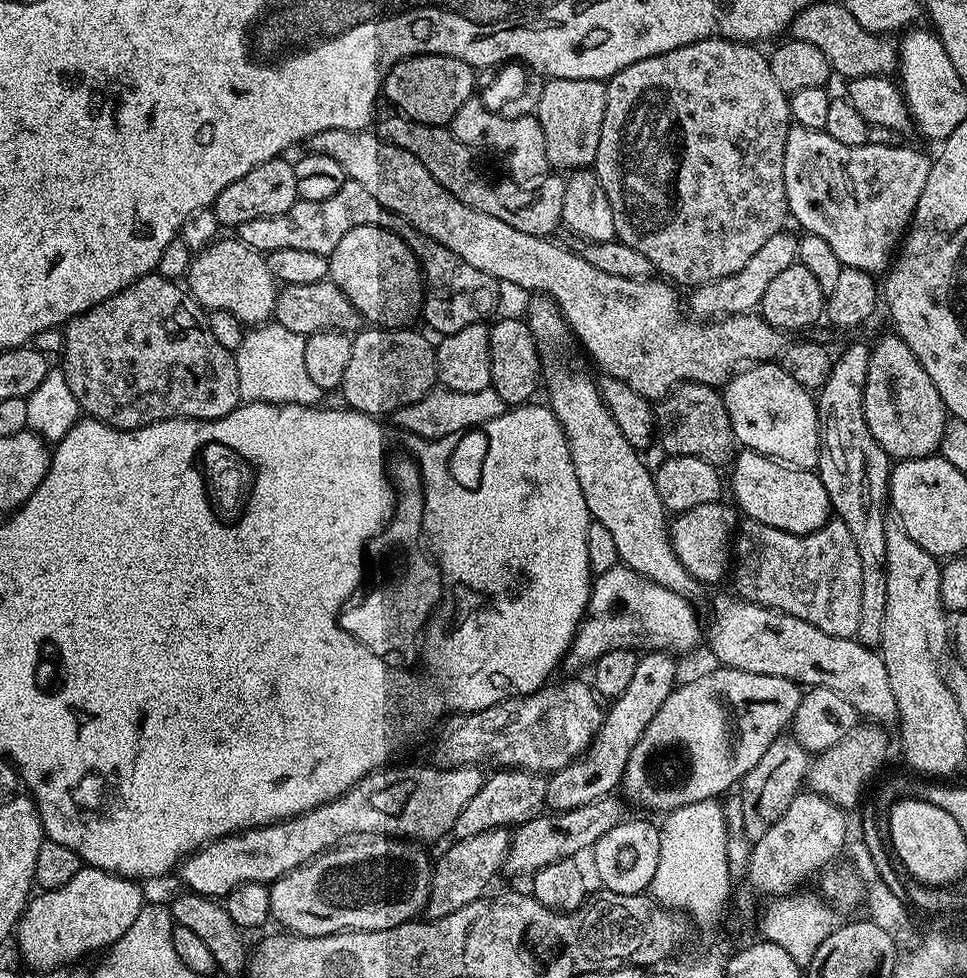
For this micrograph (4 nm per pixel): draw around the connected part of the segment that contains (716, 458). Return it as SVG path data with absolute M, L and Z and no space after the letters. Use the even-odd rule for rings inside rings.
M685 382L677 384L654 408L655 439L668 456L693 456L724 466L737 455L736 435L726 414L724 397L713 385Z

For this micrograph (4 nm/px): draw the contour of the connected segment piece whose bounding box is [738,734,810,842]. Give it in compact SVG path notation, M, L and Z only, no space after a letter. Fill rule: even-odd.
M781 734L766 746L766 754L758 758L758 766L744 775L738 785L738 795L742 804L742 826L751 841L760 840L762 834L766 834L766 830L786 814L786 806L790 806L805 783L809 763L810 753L791 735Z

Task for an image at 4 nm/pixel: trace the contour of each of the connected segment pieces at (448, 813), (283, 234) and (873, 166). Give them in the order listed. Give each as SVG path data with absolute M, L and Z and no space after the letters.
M408 764L405 768L396 768L397 766L385 766L371 772L369 776L364 776L350 790L346 790L346 794L342 794L338 798L334 798L330 802L326 802L322 806L318 806L309 812L303 812L297 816L291 816L288 820L277 820L274 824L263 824L260 828L246 828L238 832L233 832L230 836L222 836L219 840L210 840L203 848L196 849L191 856L184 857L178 865L178 873L180 872L180 880L185 884L184 888L189 893L196 893L199 896L207 896L211 898L223 898L227 896L230 890L234 890L240 884L267 884L271 885L272 881L282 878L286 874L290 874L290 870L294 870L298 866L302 866L306 862L310 862L318 854L322 854L327 848L332 848L339 844L342 840L347 840L353 836L394 836L400 837L413 842L425 842L424 840L436 840L439 836L448 836L452 831L454 822L458 818L458 814L462 814L462 806L466 806L466 802L470 802L470 798L474 798L474 794L478 794L478 790L484 784L485 773L480 773L476 766L431 766L432 768L423 768L420 764Z
M345 179L343 186L325 200L302 200L294 202L286 214L278 214L270 218L253 218L251 222L242 222L234 229L235 239L241 240L256 252L265 254L274 250L307 250L313 254L332 255L334 246L342 242L342 234L354 230L354 226L378 226L388 228L398 234L410 246L412 253L420 264L420 275L424 278L424 302L422 320L440 336L449 336L465 326L487 321L488 315L496 308L500 300L501 285L490 274L470 266L454 254L454 250L446 250L442 242L434 242L426 234L422 234L406 218L386 210L374 194L369 194L358 182Z
M793 123L786 134L784 177L791 219L796 219L805 233L818 234L818 238L829 243L845 268L880 274L889 267L894 249L912 223L912 215L916 213L918 198L922 198L922 189L926 187L926 178L931 169L929 157L924 157L916 148L870 143L846 146L830 138L826 131L810 130L798 123Z

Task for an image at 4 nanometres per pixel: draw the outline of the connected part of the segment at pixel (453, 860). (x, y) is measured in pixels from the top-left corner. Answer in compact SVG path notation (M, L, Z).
M507 828L486 830L486 834L474 834L474 838L452 842L432 869L432 885L426 905L427 919L446 918L446 914L454 914L454 910L462 910L462 906L470 906L470 902L481 899L489 891L488 883L496 871L505 867L509 843L510 832Z

